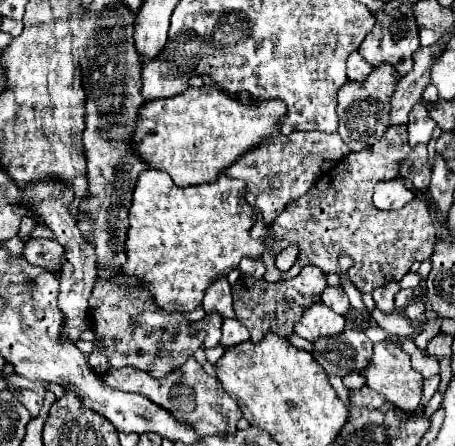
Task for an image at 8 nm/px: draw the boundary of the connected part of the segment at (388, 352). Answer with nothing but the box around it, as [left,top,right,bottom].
[361,340,423,412]

